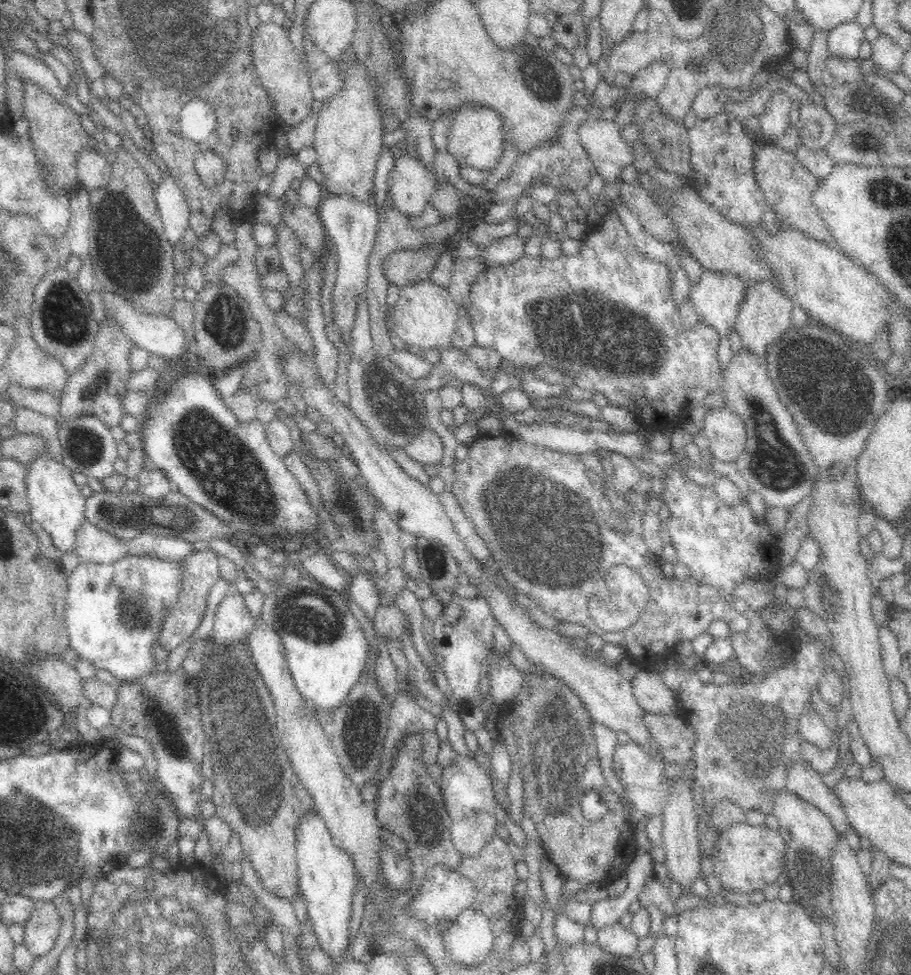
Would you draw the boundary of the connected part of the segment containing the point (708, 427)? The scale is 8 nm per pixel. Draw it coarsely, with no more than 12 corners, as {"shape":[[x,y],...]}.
{"shape":[[708,408],[703,434],[715,459],[736,462],[745,448],[742,419]]}

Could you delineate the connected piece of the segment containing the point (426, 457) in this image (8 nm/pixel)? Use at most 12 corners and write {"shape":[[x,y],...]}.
{"shape":[[429,426],[420,430],[406,453],[422,465],[439,467],[442,438]]}

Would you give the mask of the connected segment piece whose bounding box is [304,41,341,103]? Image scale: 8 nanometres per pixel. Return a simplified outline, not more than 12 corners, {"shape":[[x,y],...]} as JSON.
{"shape":[[309,42],[311,98],[323,103],[340,88],[338,62],[328,61]]}

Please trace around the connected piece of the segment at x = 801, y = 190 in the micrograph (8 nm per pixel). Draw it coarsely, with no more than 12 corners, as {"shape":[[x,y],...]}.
{"shape":[[761,144],[754,177],[778,227],[838,247],[812,207],[818,180],[792,150]]}

